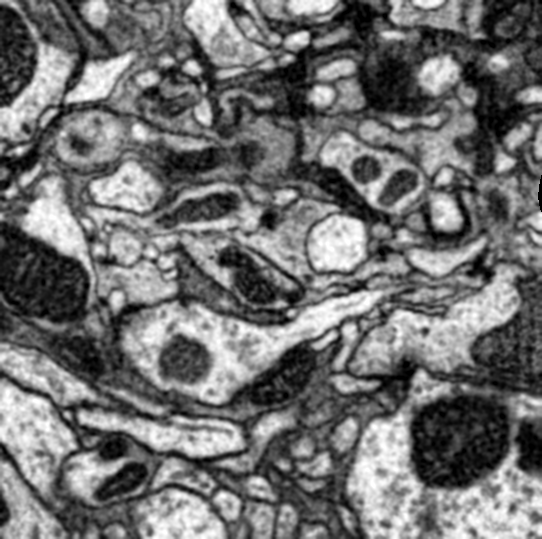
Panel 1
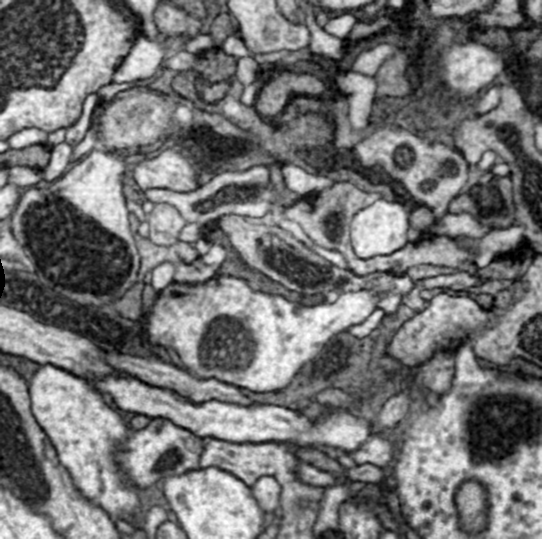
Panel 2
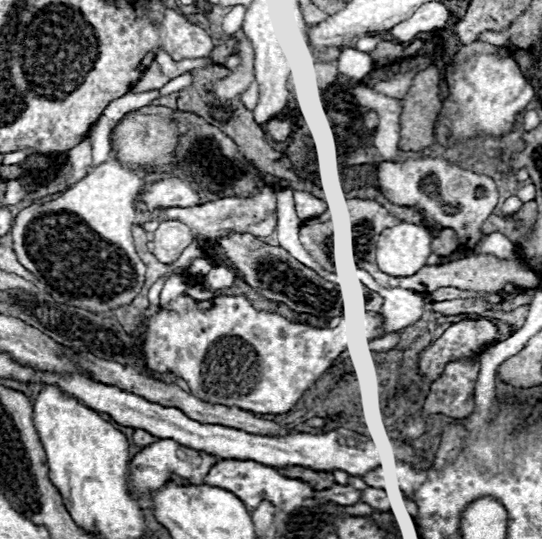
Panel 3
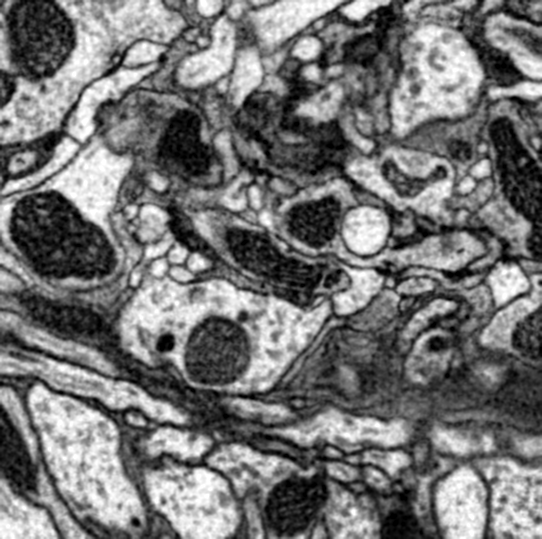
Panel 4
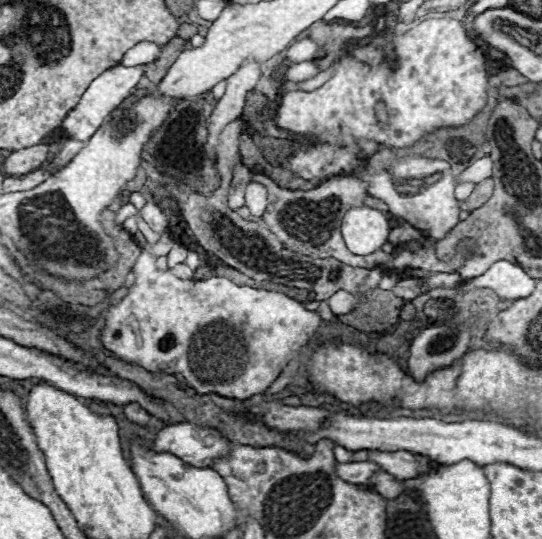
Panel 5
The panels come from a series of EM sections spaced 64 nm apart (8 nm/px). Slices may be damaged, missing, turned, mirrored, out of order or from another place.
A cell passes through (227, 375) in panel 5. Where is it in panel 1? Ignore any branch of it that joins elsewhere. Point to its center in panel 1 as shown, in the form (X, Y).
(221, 354)

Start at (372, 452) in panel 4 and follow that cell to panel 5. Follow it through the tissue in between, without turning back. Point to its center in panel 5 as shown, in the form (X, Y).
(403, 465)

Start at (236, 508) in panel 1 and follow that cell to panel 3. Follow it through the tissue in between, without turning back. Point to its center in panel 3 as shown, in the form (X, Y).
(264, 517)

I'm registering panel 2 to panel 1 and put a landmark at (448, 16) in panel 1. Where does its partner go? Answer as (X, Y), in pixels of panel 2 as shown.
(493, 3)

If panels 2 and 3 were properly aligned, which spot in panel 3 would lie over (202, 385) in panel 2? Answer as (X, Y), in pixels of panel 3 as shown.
(203, 405)

